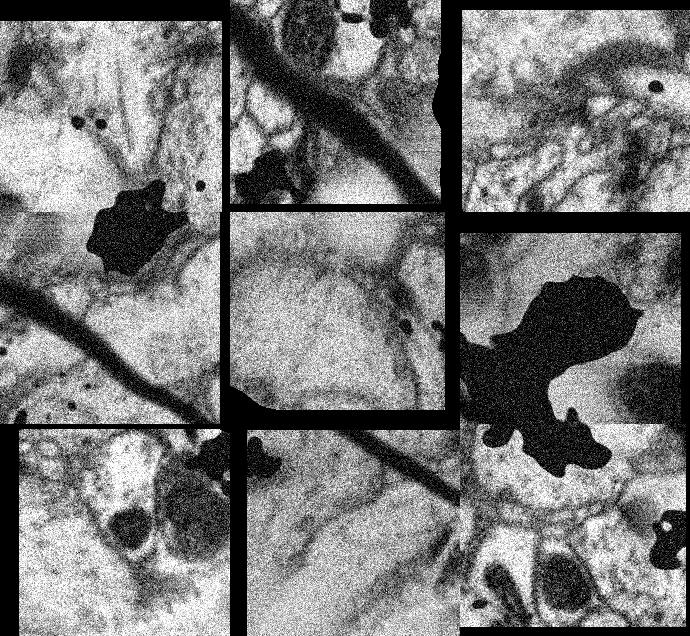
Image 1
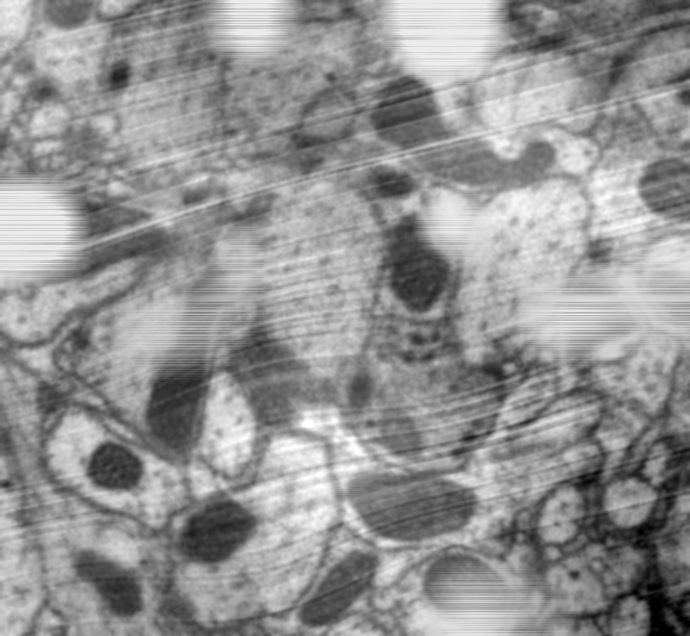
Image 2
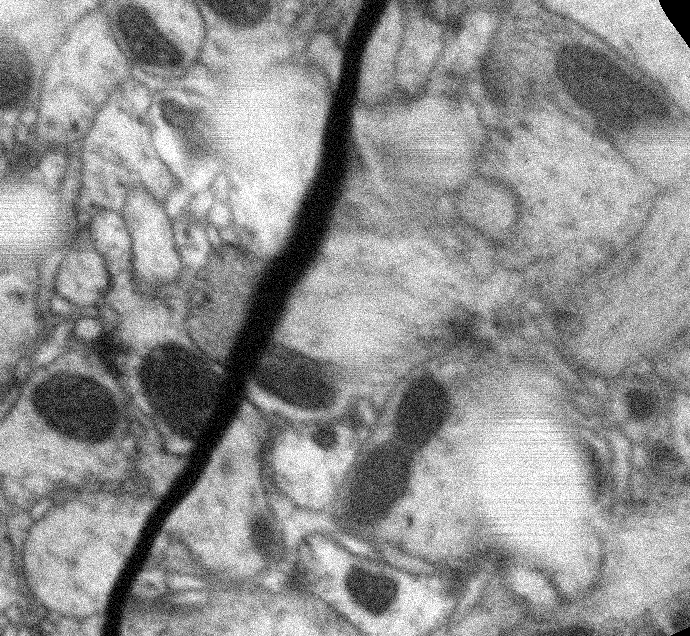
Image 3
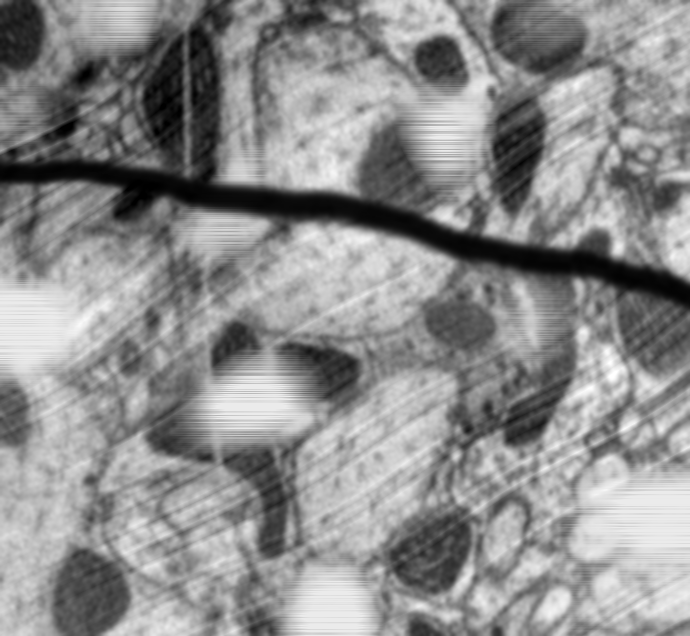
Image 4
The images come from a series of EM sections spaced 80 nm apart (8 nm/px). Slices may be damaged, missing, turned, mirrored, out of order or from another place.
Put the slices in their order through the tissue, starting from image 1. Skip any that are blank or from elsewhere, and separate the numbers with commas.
1, 4, 2, 3

